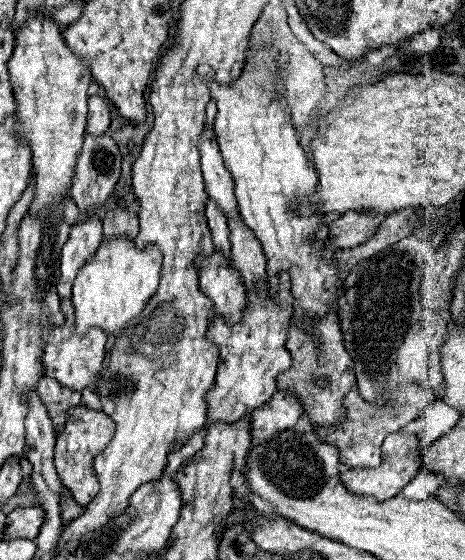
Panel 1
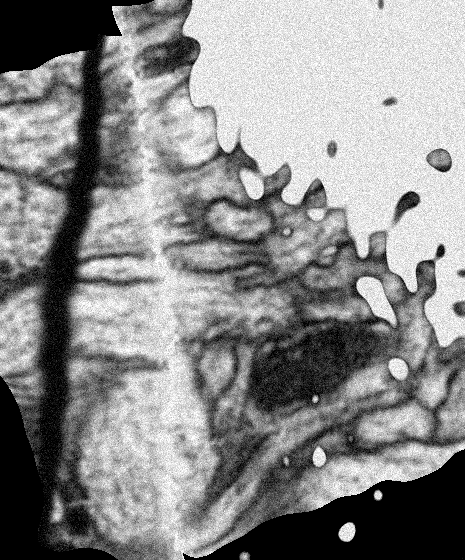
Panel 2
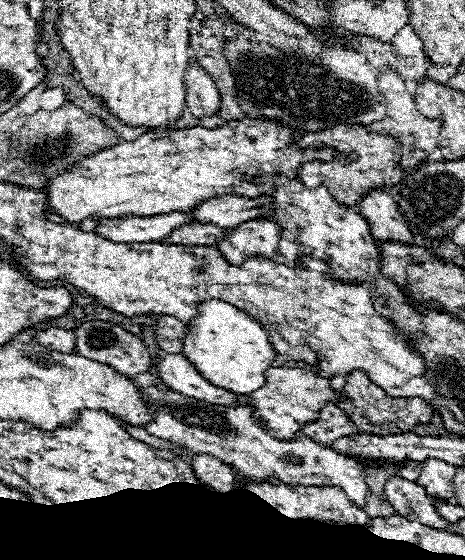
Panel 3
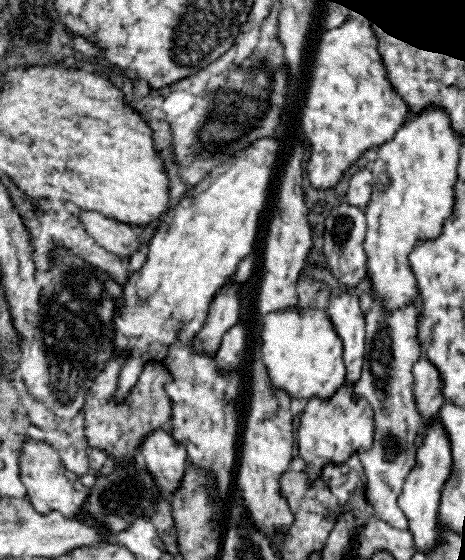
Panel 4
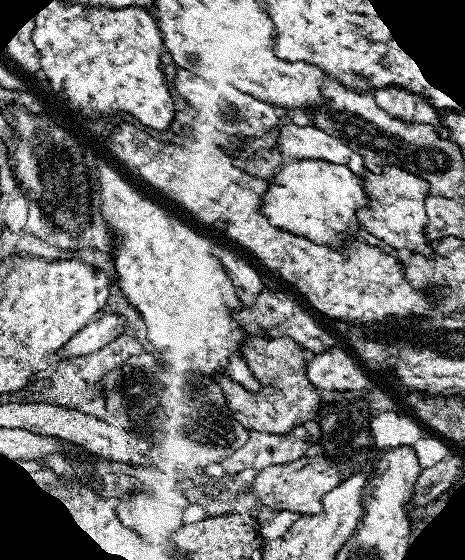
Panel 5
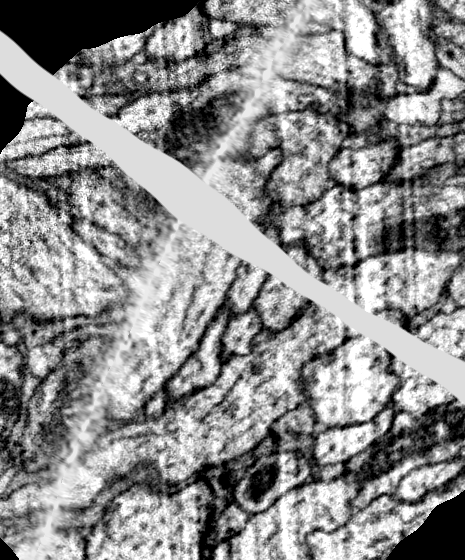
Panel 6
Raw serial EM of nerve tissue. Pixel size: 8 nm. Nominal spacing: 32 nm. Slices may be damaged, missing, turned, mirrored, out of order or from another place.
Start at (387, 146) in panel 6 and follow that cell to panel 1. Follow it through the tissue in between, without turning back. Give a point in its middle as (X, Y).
(283, 409)

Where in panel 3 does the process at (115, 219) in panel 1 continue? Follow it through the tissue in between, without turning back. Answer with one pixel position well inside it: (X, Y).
(170, 333)

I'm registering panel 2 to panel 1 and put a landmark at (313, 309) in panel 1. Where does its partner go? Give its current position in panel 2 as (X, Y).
(284, 302)

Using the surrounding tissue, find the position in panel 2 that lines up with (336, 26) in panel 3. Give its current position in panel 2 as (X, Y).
(363, 421)

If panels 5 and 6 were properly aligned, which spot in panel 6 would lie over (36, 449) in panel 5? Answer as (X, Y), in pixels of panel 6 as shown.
(53, 131)

